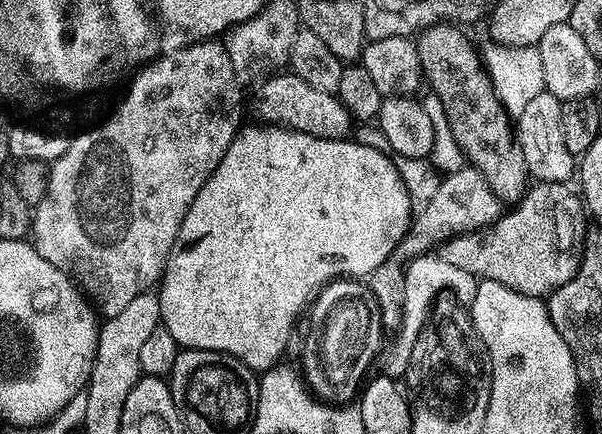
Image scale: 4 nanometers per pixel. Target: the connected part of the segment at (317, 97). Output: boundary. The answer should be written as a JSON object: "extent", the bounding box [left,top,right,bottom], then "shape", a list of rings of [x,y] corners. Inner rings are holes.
{"extent":[254,71,352,140],"shape":[[[291,71],[276,75],[261,85],[254,99],[254,111],[265,124],[289,127],[323,140],[347,138],[352,125],[349,111],[333,92],[318,90]]]}

